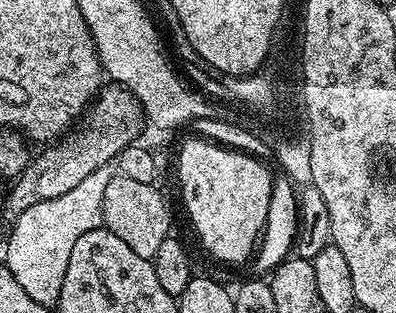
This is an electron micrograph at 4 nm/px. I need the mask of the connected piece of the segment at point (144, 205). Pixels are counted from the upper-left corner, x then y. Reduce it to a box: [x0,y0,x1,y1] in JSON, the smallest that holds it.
[103,173,170,260]

